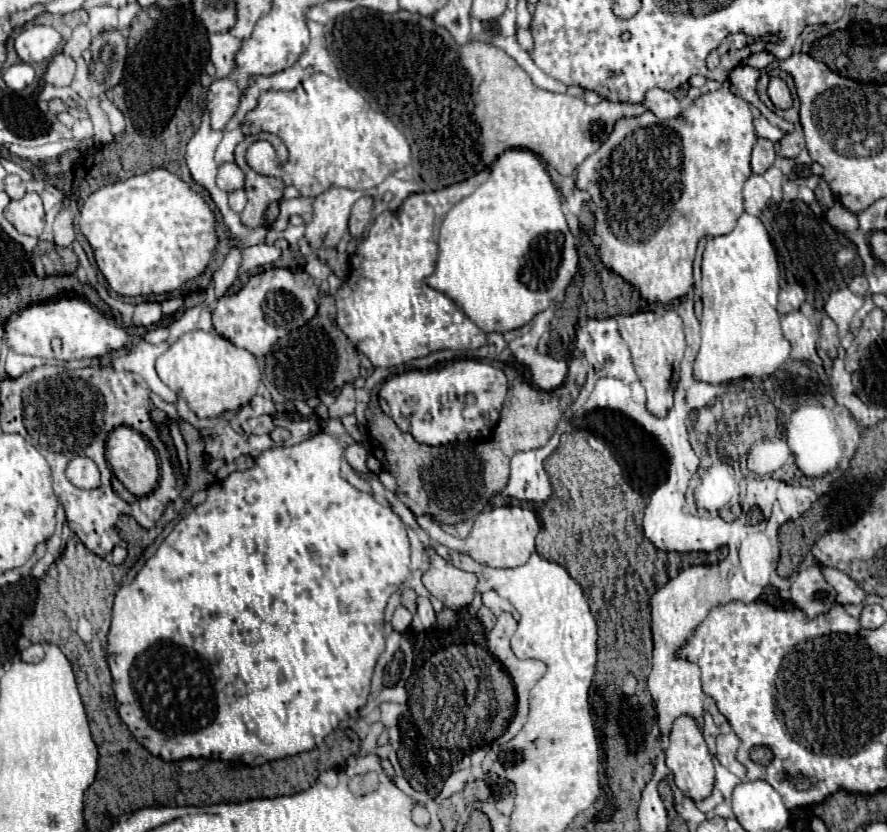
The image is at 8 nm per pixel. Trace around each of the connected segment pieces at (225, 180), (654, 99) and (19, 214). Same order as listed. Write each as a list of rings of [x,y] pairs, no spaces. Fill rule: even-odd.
[[[222,164],[218,168],[216,184],[218,184],[218,188],[224,188],[224,192],[240,190],[244,186],[244,174],[236,164]]]
[[[652,88],[646,92],[644,102],[642,102],[656,118],[660,120],[668,120],[668,118],[676,118],[680,114],[680,102],[674,98],[672,92],[660,90],[660,88]]]
[[[26,192],[24,198],[12,200],[4,210],[4,216],[14,224],[20,234],[38,238],[44,230],[44,208],[42,198],[36,192]]]

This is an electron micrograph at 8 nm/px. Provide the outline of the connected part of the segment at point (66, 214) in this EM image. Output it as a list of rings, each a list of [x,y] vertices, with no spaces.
[[[72,200],[70,206],[56,216],[56,220],[54,220],[54,242],[58,246],[70,246],[74,242],[74,238],[76,238],[74,216],[76,216],[76,212],[78,212],[78,206]]]

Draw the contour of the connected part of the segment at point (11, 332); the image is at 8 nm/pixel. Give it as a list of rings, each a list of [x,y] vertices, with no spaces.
[[[66,296],[46,304],[34,304],[18,314],[12,314],[4,326],[4,338],[8,346],[18,354],[58,360],[80,360],[120,350],[128,342],[130,334],[124,328],[110,324],[88,300],[78,296]]]

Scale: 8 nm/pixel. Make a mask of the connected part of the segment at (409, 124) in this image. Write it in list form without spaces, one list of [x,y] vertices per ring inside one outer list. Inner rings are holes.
[[[366,8],[352,10],[350,14],[342,14],[328,22],[326,36],[328,52],[340,70],[340,76],[362,96],[366,94],[372,108],[382,108],[382,112],[404,132],[412,148],[412,166],[416,174],[430,184],[426,186],[430,190],[440,190],[474,176],[510,148],[530,150],[560,174],[570,176],[578,164],[602,146],[618,118],[638,116],[646,110],[642,104],[616,104],[610,100],[590,106],[582,98],[542,90],[532,84],[530,76],[514,58],[494,44],[470,40],[460,46],[452,40],[452,34],[434,24],[432,18],[404,10],[396,14],[382,14]]]

